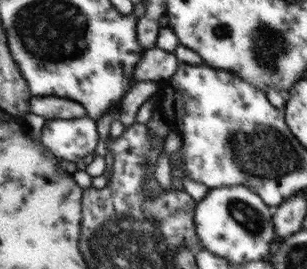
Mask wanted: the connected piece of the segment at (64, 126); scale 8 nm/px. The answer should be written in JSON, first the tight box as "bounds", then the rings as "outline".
{"bounds":[41,116,99,162],"outline":[[[88,116],[46,119],[41,142],[59,159],[82,162],[83,158],[94,154],[99,144],[96,120]]]}

